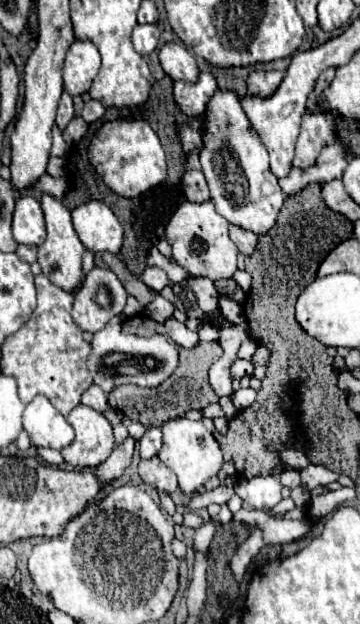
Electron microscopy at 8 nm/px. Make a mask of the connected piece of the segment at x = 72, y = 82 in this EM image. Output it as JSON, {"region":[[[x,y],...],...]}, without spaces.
{"region":[[[74,41],[64,59],[64,89],[70,95],[82,95],[90,89],[100,69],[100,53],[92,41]]]}

